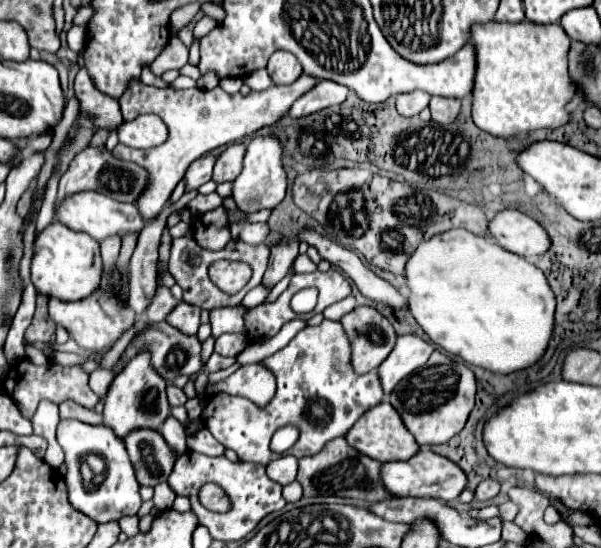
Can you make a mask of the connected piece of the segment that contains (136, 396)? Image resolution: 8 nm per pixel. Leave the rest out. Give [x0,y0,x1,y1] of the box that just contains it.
[104,348,170,438]

